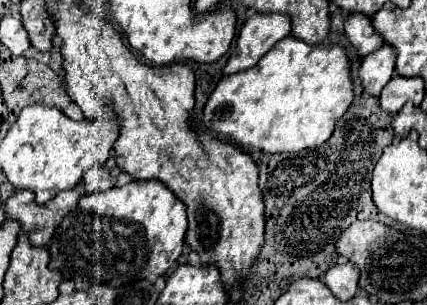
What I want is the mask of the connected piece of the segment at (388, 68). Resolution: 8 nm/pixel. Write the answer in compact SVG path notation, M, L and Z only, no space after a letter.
M384 45L380 51L362 59L358 77L360 77L366 93L372 93L374 97L380 95L382 87L394 75L394 59L396 59L396 53L390 45Z

